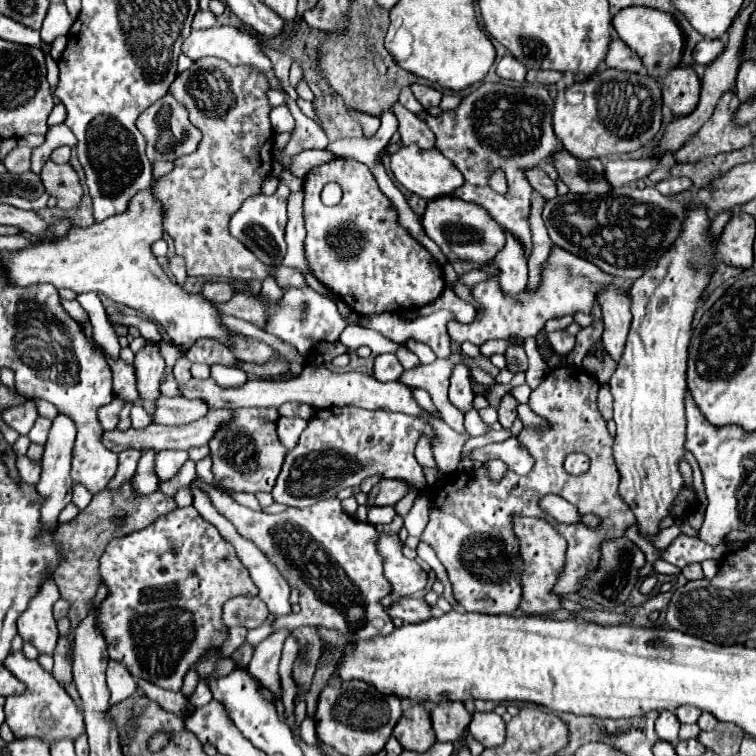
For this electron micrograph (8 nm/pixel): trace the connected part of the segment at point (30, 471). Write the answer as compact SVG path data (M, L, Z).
M20 456L20 458L16 460L16 466L18 466L20 476L22 476L22 480L24 480L26 484L38 484L38 480L40 480L40 472L42 472L40 464L30 462L28 456Z

